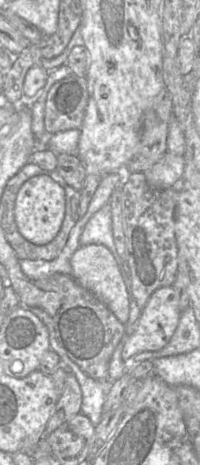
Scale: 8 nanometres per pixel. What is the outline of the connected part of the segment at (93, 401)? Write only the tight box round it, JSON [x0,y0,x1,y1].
[49,321,111,425]

